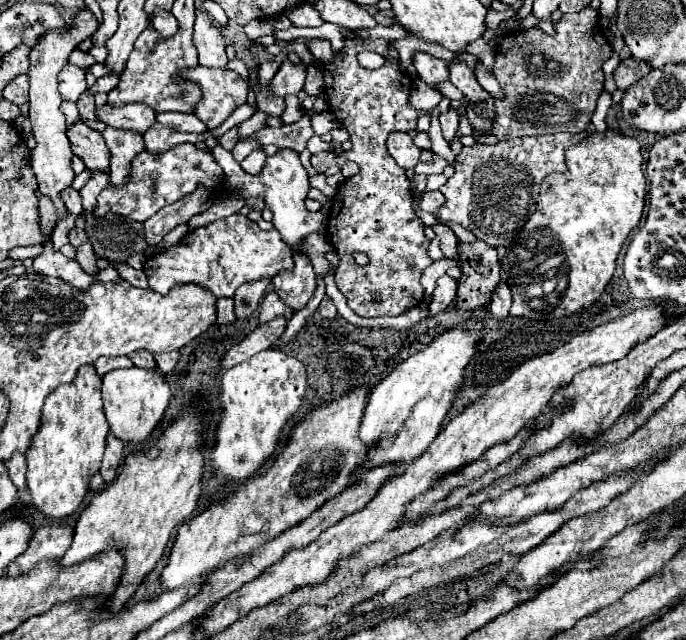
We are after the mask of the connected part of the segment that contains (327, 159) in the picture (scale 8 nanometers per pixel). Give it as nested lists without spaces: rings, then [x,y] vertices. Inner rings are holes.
[[[330,152],[312,154],[310,162],[312,162],[314,170],[316,170],[316,172],[320,172],[320,174],[324,174],[324,172],[326,172],[326,168],[330,168],[330,166],[334,166],[334,164],[336,164],[336,162],[334,162],[334,154],[330,154]]]

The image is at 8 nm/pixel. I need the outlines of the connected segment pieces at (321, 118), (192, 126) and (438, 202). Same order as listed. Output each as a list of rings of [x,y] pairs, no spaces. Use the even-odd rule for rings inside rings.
[[[323,113],[314,116],[311,124],[316,136],[322,136],[322,134],[326,134],[326,132],[330,132],[334,128],[336,121],[331,113]]]
[[[162,112],[162,114],[156,114],[156,120],[166,126],[172,126],[174,130],[180,130],[180,132],[194,132],[194,134],[206,132],[206,126],[194,114]]]
[[[436,190],[436,192],[424,192],[420,208],[422,208],[424,212],[434,214],[434,212],[440,210],[438,206],[442,206],[442,204],[444,204],[444,196],[442,196],[442,192],[438,192],[438,190]]]

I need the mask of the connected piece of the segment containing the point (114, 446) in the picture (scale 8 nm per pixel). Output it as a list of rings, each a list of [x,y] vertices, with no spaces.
[[[108,434],[106,452],[104,452],[104,460],[100,466],[100,474],[104,482],[112,482],[112,478],[116,476],[122,464],[122,458],[124,458],[124,442],[120,442],[120,438],[114,438],[114,434]]]

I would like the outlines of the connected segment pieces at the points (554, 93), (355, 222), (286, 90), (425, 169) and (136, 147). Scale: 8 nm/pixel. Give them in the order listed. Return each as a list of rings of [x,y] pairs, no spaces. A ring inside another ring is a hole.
[[[586,6],[574,14],[562,14],[554,24],[556,34],[548,36],[542,30],[518,30],[506,32],[496,48],[494,78],[504,90],[504,98],[496,98],[496,118],[488,132],[474,130],[474,136],[496,136],[498,140],[520,138],[520,136],[540,136],[540,134],[558,134],[584,132],[590,124],[590,118],[596,108],[596,100],[604,88],[602,64],[612,56],[612,48],[602,34],[598,24],[598,12],[592,6]]]
[[[348,38],[344,48],[334,54],[334,60],[330,64],[322,64],[322,72],[324,72],[324,92],[330,100],[330,110],[334,112],[336,120],[340,120],[342,126],[348,130],[352,142],[352,150],[342,150],[340,155],[336,155],[337,165],[342,167],[346,162],[355,162],[360,166],[360,174],[346,178],[332,198],[328,236],[340,258],[340,264],[336,268],[336,286],[348,298],[348,306],[358,316],[364,318],[398,316],[408,308],[418,306],[424,300],[424,288],[420,284],[420,276],[422,270],[432,264],[432,258],[426,254],[430,240],[424,236],[424,224],[416,218],[412,210],[412,190],[410,190],[410,180],[406,176],[406,170],[398,166],[386,150],[386,138],[390,132],[416,130],[420,112],[410,104],[412,80],[408,78],[408,74],[400,70],[398,60],[388,56],[388,42],[384,40],[356,42],[356,38]],[[362,50],[374,50],[380,56],[384,56],[386,58],[384,66],[376,70],[362,68],[356,58],[358,52]],[[354,252],[364,252],[370,258],[370,264],[358,266],[352,258]],[[410,264],[414,264],[416,268],[410,270],[408,268]]]
[[[286,60],[278,74],[272,78],[270,88],[274,94],[278,96],[288,96],[288,94],[296,94],[296,90],[302,90],[304,86],[304,78],[306,78],[306,64],[292,64],[290,60]]]
[[[436,154],[432,160],[420,162],[414,170],[416,170],[416,174],[440,174],[444,170],[444,166],[446,166],[446,160]]]
[[[106,128],[102,132],[106,146],[110,150],[110,182],[120,186],[124,180],[128,180],[130,162],[144,150],[144,138],[140,132],[132,130],[118,130],[118,128]]]

